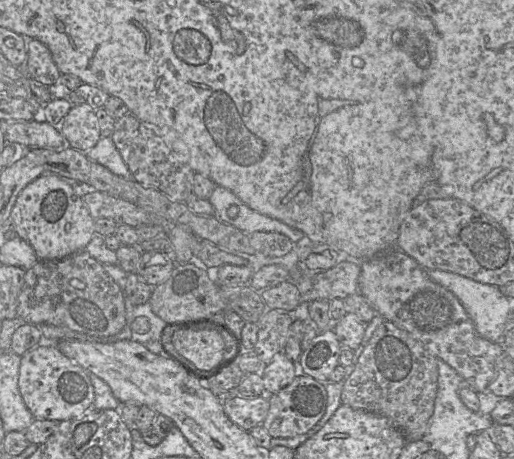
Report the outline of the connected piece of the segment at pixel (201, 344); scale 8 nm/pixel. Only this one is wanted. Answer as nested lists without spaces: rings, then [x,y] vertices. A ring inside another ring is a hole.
[[[183,329],[171,334],[169,343],[173,343],[175,354],[191,364],[198,371],[206,371],[219,363],[226,352],[225,340],[222,333],[214,330]]]

